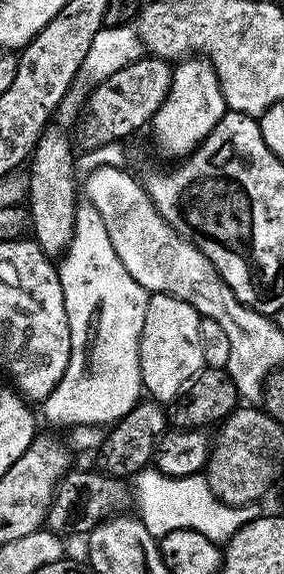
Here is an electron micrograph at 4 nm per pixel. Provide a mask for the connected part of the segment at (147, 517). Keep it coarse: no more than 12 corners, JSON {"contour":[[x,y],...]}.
{"contour":[[136,475],[136,513],[158,540],[194,530],[224,544],[259,514],[201,476]]}

